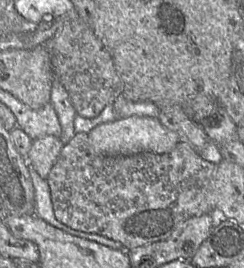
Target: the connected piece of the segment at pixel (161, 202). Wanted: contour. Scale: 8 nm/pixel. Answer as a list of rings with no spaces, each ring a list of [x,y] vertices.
[[[75,133],[72,139],[63,145],[58,158],[45,179],[50,189],[54,216],[59,222],[74,230],[99,234],[118,241],[122,244],[124,250],[129,251],[133,248],[158,242],[169,237],[180,223],[191,217],[214,213],[212,177],[215,168],[216,165],[214,163],[203,159],[199,152],[187,143],[179,142],[174,149],[164,154],[141,152],[133,155],[95,155],[91,153],[88,135],[86,133]]]

